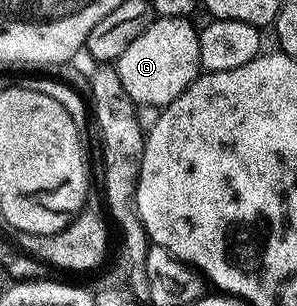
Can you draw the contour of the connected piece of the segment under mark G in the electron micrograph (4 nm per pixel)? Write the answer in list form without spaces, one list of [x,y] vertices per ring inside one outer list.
[[[155,18],[124,49],[124,53],[116,61],[119,79],[123,83],[126,95],[134,104],[152,105],[159,108],[166,107],[173,99],[180,97],[184,89],[200,74],[202,62],[200,61],[200,45],[198,44],[197,26],[190,24],[189,18],[164,19]]]

